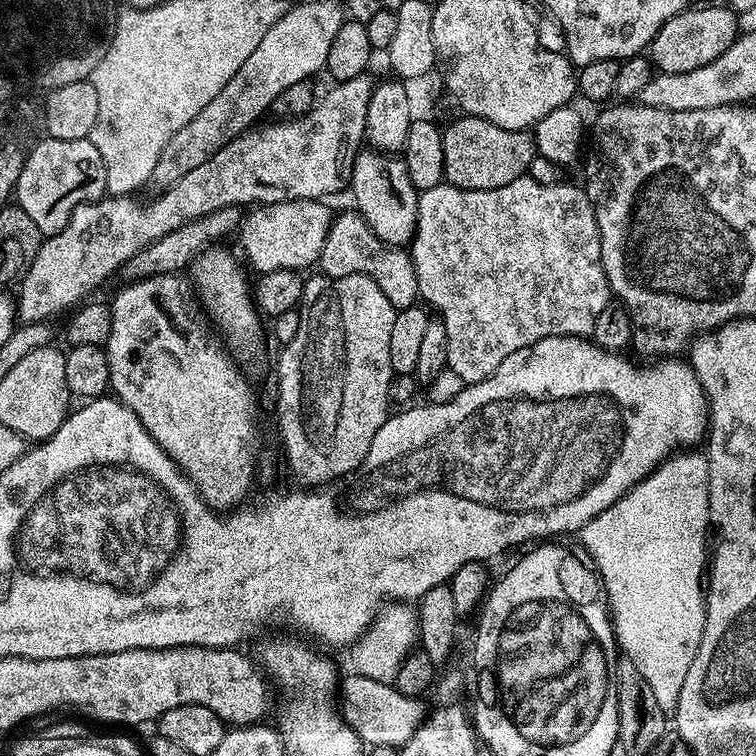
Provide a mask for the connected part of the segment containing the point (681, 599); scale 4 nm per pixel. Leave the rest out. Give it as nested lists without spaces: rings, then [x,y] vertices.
[[[680,450],[669,456],[668,459],[663,460],[642,482],[635,484],[626,495],[618,498],[618,502],[614,502],[614,506],[602,510],[602,514],[598,514],[590,522],[586,522],[586,526],[580,529],[578,533],[581,544],[579,544],[579,547],[586,553],[587,559],[594,565],[600,580],[604,583],[612,627],[616,629],[616,642],[619,651],[623,655],[629,656],[634,662],[634,666],[638,666],[638,670],[642,670],[642,678],[646,678],[650,690],[654,690],[654,699],[658,701],[658,710],[662,710],[666,714],[672,714],[676,711],[678,694],[682,694],[682,682],[686,682],[686,670],[690,670],[690,666],[698,654],[698,646],[702,642],[702,630],[704,629],[706,611],[706,588],[704,585],[706,580],[706,552],[704,556],[704,546],[706,544],[705,537],[708,532],[710,534],[708,457],[703,451],[696,451],[700,450]]]

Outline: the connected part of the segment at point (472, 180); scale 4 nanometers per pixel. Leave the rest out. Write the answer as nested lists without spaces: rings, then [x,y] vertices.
[[[461,115],[461,120],[453,122],[444,133],[444,178],[455,188],[469,188],[470,190],[494,190],[498,186],[506,186],[525,175],[530,162],[538,155],[533,133],[525,130],[502,130],[502,126],[494,126],[494,122],[486,122],[477,116]]]

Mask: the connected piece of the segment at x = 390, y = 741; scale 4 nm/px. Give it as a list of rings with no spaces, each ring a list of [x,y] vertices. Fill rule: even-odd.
[[[359,674],[343,677],[338,688],[338,711],[343,720],[358,734],[358,738],[368,746],[390,746],[397,750],[414,738],[426,719],[424,700],[402,694],[391,683],[366,678]]]

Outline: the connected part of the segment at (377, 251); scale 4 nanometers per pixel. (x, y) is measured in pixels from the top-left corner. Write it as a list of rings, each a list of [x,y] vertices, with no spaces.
[[[349,210],[333,219],[330,230],[326,234],[326,242],[320,251],[320,259],[318,268],[323,275],[326,276],[345,276],[346,274],[362,274],[369,276],[374,282],[378,282],[378,287],[382,289],[382,294],[386,294],[386,298],[390,298],[390,302],[396,309],[411,308],[417,303],[420,291],[418,290],[418,278],[414,274],[414,262],[411,255],[403,247],[395,244],[387,244],[378,238],[378,234],[374,234],[374,230],[370,230],[370,226],[366,222],[366,218],[362,218],[359,212]]]

